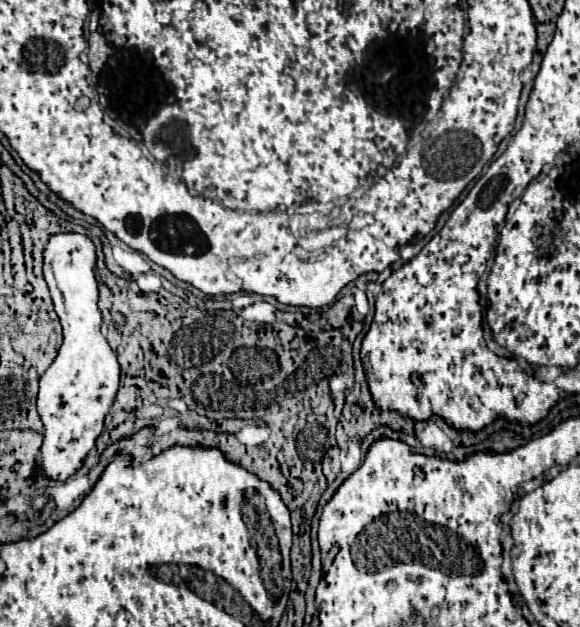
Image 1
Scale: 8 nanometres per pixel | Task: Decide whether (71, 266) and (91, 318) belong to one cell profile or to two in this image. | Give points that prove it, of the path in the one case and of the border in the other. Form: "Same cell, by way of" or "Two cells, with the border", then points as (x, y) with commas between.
Same cell, by way of (83, 292)

